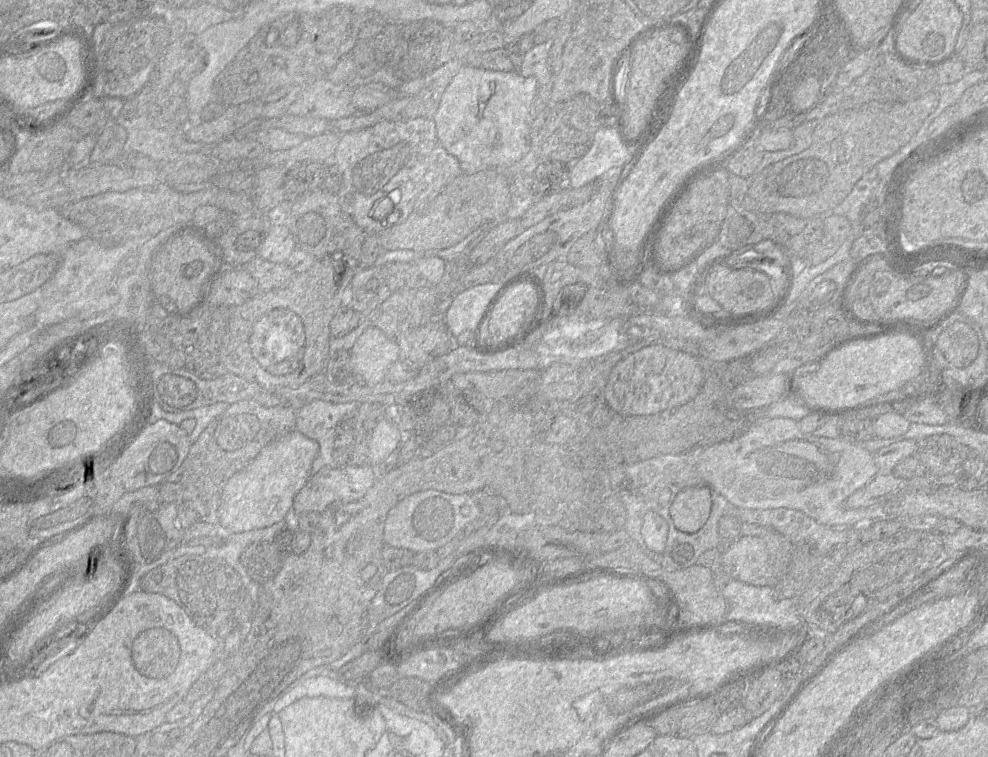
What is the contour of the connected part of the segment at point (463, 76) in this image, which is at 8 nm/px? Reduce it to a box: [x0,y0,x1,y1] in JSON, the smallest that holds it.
[433,65,537,173]

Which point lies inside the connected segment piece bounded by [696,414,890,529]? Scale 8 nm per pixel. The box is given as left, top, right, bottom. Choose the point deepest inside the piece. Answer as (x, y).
(773, 465)

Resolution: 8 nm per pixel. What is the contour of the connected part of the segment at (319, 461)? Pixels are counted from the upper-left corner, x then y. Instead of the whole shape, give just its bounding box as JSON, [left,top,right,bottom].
[296,400,359,475]

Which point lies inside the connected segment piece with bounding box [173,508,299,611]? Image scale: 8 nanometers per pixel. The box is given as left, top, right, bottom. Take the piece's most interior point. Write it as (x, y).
(232, 546)

